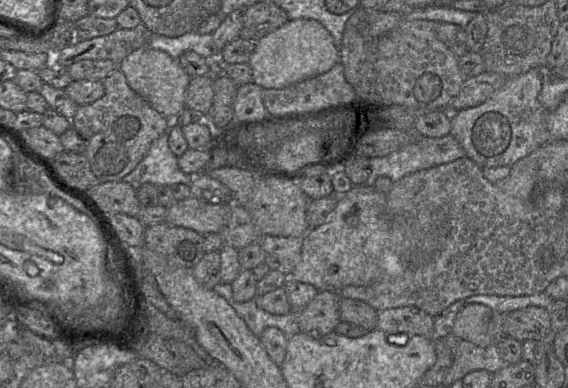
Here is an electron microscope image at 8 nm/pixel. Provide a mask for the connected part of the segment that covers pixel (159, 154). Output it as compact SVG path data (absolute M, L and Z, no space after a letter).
M170 119L168 130L153 141L139 164L123 177L124 182L131 184L135 189L144 183L152 183L155 186L191 184L194 175L181 171L178 157L173 154L168 145L168 132L174 124L174 119Z

